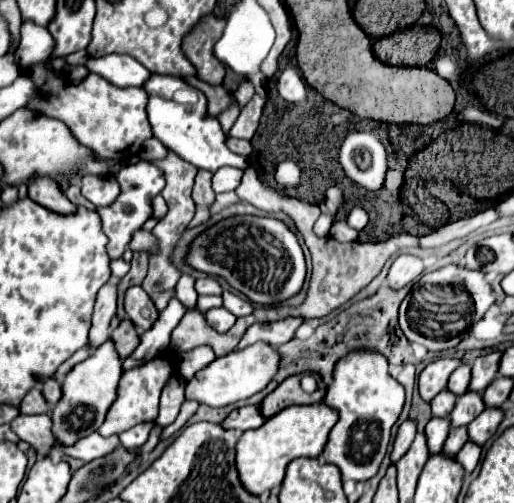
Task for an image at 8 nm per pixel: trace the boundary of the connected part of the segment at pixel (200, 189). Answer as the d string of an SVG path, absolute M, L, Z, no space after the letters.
M199 169L196 175L196 183L194 183L194 191L192 191L192 197L198 205L200 211L208 211L208 207L214 203L214 191L211 187L212 185L213 173L210 171Z

